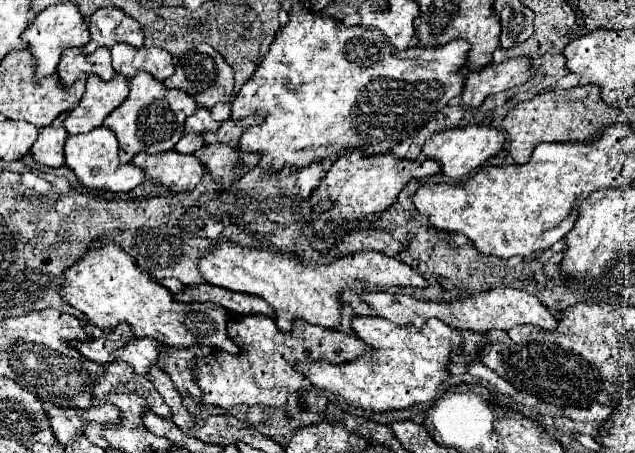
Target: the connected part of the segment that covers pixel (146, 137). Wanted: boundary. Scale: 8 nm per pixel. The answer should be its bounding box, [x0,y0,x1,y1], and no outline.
[104,71,196,163]

